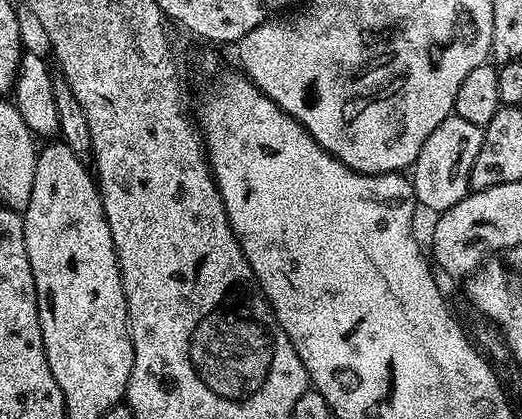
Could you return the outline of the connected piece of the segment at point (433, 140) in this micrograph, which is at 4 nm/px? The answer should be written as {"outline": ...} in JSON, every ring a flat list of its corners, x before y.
{"outline":[[454,116,441,120,437,128,425,140,414,166,410,167,409,177,415,190,415,201,420,207,434,212,442,212,453,208,471,190,471,173,477,160,477,152,481,152,483,127,469,124,469,120,461,120]]}

